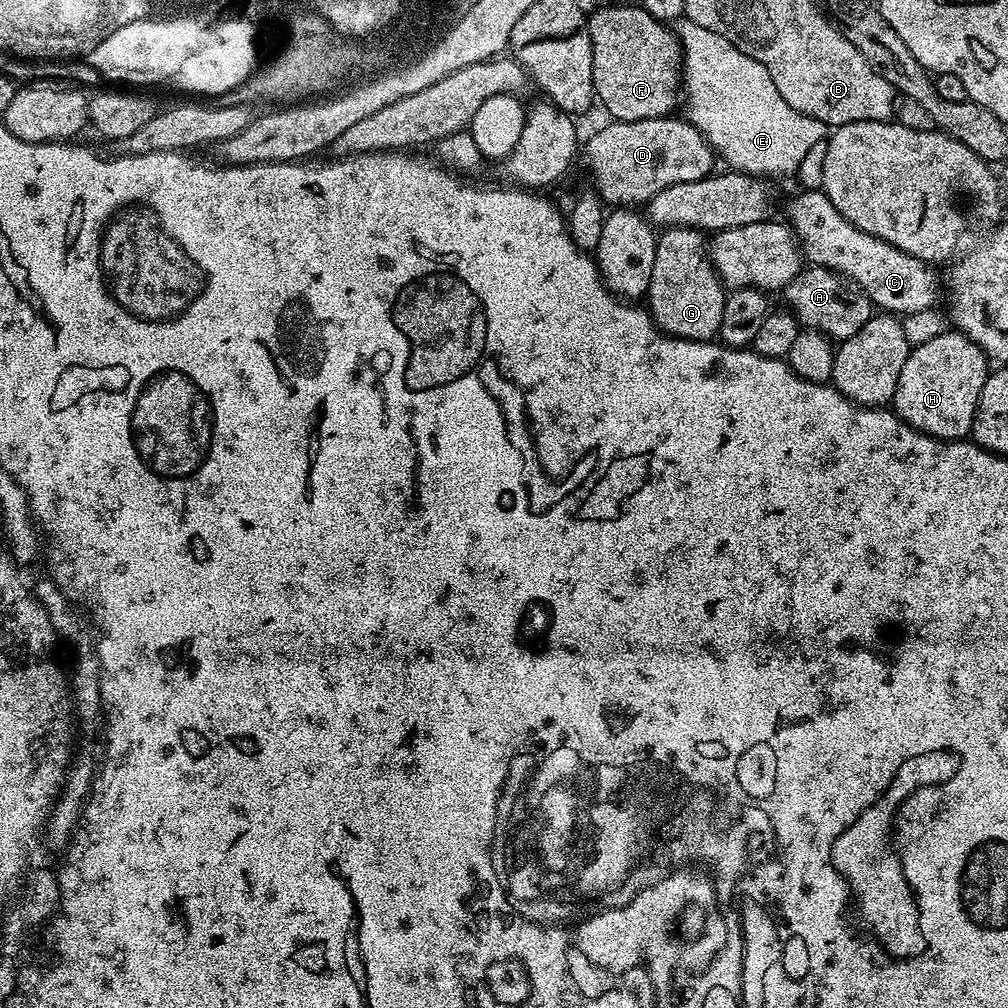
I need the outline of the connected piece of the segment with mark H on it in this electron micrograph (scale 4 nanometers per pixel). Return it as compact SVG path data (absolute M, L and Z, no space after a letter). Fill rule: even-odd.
M955 330L940 332L909 351L891 407L905 424L935 440L963 440L971 433L978 394L989 371L988 357L970 337Z

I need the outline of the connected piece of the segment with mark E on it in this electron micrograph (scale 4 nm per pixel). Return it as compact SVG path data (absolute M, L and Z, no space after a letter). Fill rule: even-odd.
M687 18L681 19L674 31L684 51L682 108L688 111L686 118L704 135L713 153L719 159L721 156L733 172L761 178L791 177L810 146L825 139L826 125L794 110L778 94L766 66L742 54L722 34L714 34L714 30L706 30L706 26Z

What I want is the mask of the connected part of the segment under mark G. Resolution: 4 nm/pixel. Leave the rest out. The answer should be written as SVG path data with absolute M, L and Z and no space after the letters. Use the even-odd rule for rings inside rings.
M666 228L657 235L646 307L661 332L683 340L719 337L725 295L726 286L712 265L705 233L699 228Z

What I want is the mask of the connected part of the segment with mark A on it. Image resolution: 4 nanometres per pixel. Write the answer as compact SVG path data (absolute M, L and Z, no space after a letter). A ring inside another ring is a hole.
M801 267L799 274L782 289L783 296L788 303L785 304L787 311L804 328L815 328L833 342L858 334L858 330L862 330L862 326L866 326L874 315L872 299L829 268Z

